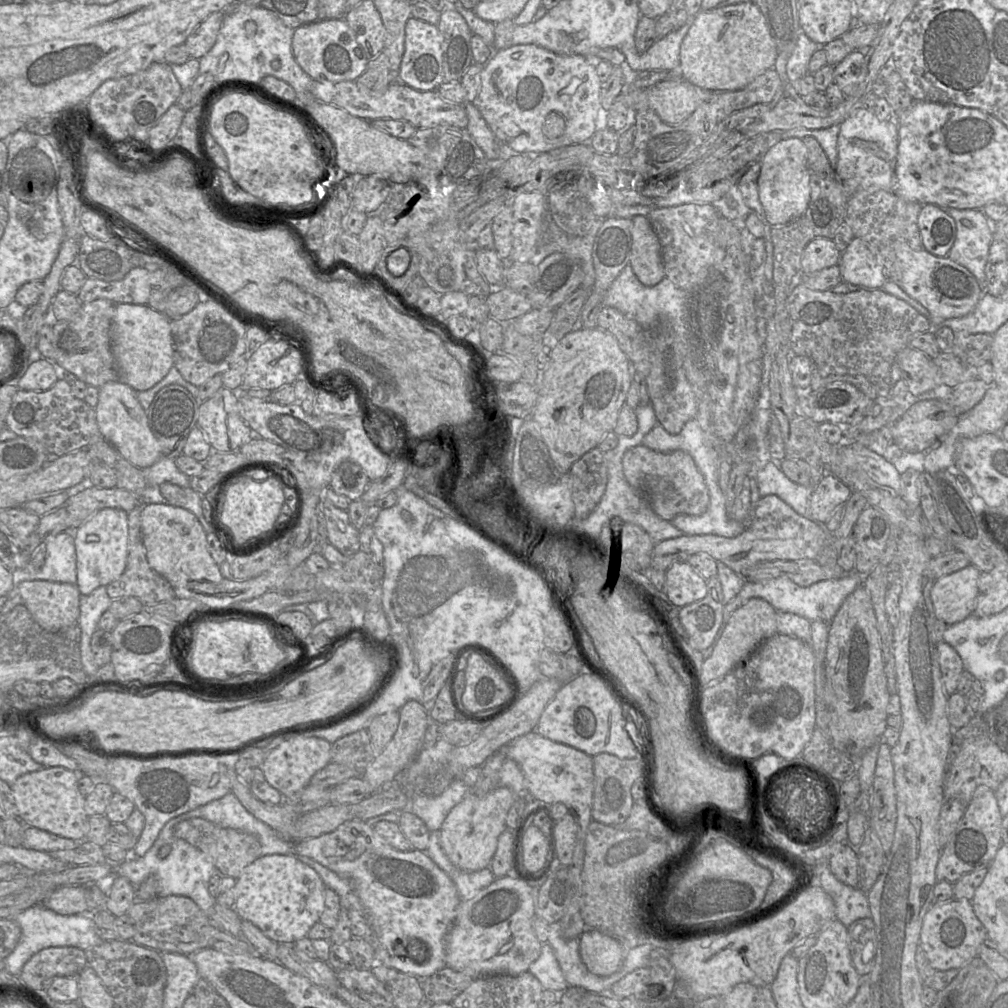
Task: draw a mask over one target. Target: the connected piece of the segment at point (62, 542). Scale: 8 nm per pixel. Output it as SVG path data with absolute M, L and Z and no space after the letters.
M67 529L46 542L46 558L40 569L17 568L14 575L14 588L25 580L45 580L59 583L76 584L76 553L74 531Z

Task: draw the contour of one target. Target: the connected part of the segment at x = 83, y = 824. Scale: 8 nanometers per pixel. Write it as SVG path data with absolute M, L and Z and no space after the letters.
M44 767L18 777L11 785L11 791L19 817L29 827L68 839L85 840L88 816L85 812L85 797L77 786L78 777L78 772L64 767Z

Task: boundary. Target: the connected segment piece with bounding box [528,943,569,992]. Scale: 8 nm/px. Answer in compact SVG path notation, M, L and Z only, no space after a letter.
M542 943L541 954L530 965L528 972L540 981L545 990L564 992L569 987L556 959L554 950L548 943Z

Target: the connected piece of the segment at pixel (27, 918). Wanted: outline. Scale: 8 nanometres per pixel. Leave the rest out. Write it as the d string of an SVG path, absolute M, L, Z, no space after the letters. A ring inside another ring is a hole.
M35 905L17 914L14 921L21 929L21 937L15 949L5 958L5 970L12 976L19 976L28 960L43 949L70 946L85 951L103 942L95 933L88 914L60 915L43 905Z

